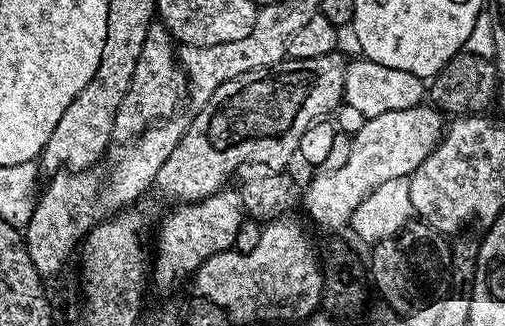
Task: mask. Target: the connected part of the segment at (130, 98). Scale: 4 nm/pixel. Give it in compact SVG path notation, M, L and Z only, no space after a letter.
M152 24L149 32L145 32L145 44L141 48L141 56L137 56L137 68L133 68L133 80L125 92L125 100L121 100L121 108L117 108L115 113L114 141L130 143L138 139L148 126L170 119L186 94L187 73L179 65L177 43L166 26Z

